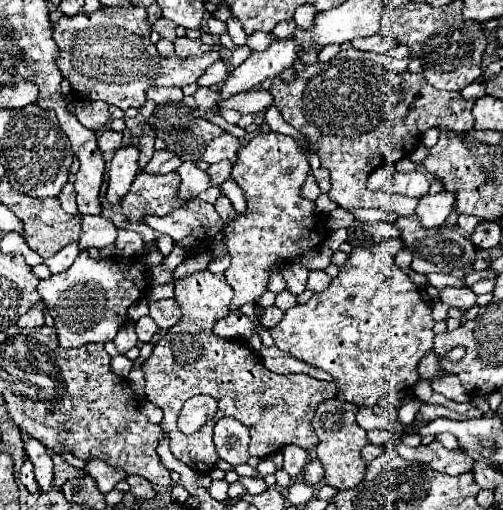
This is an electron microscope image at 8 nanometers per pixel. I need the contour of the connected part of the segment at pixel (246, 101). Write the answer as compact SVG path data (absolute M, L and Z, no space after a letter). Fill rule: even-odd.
M255 89L255 91L249 91L249 93L233 95L231 99L223 101L219 107L235 109L235 111L241 111L243 115L245 115L245 113L257 115L257 113L265 113L271 105L273 105L273 95L271 95L271 91Z

